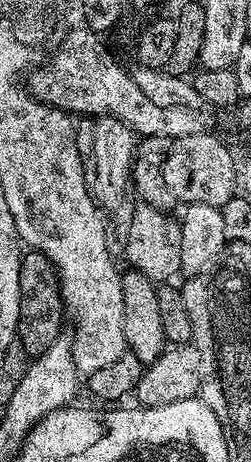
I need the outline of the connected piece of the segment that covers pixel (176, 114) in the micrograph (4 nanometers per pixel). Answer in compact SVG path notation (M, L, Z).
M84 23L78 25L79 27L73 28L72 26L69 30L66 30L65 36L61 38L60 44L54 50L50 59L36 68L37 89L35 88L35 96L37 100L45 105L55 106L57 109L75 115L78 115L77 113L93 115L92 117L116 115L133 130L138 138L163 137L172 139L183 135L206 132L205 117L201 113L196 113L198 111L196 108L159 107L157 104L151 103L151 99L147 99L147 95L143 95L143 91L139 91L139 87L135 87L132 72L128 68L124 69L103 45L102 41L104 40L100 37L100 34L94 32L92 28Z

